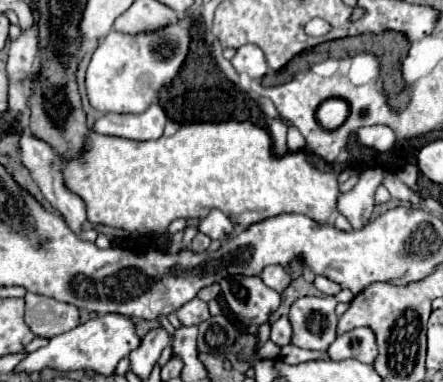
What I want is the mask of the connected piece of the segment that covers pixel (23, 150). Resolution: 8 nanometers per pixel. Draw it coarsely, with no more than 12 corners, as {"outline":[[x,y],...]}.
{"outline":[[23,131],[19,159],[51,207],[81,233],[85,203],[65,189],[53,147]]}

